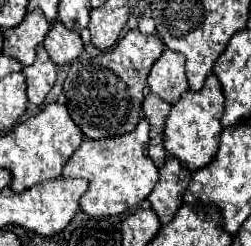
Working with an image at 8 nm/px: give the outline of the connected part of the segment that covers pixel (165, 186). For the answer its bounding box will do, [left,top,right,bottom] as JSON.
[147,157,191,225]

